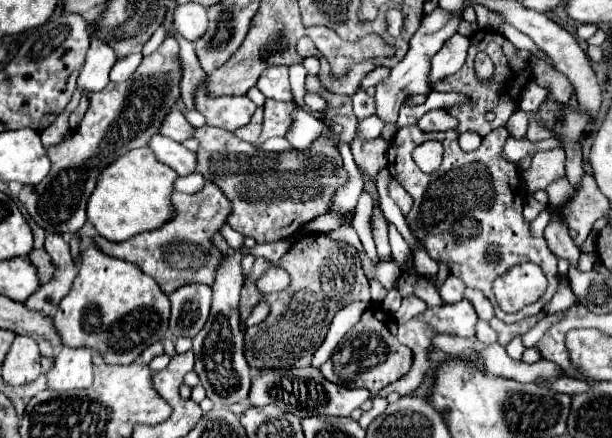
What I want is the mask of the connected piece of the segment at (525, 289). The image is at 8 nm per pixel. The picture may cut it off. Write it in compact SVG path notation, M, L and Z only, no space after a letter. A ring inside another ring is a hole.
M526 262L512 266L507 273L494 281L492 289L504 312L518 312L522 306L536 302L544 294L547 285L542 268Z

